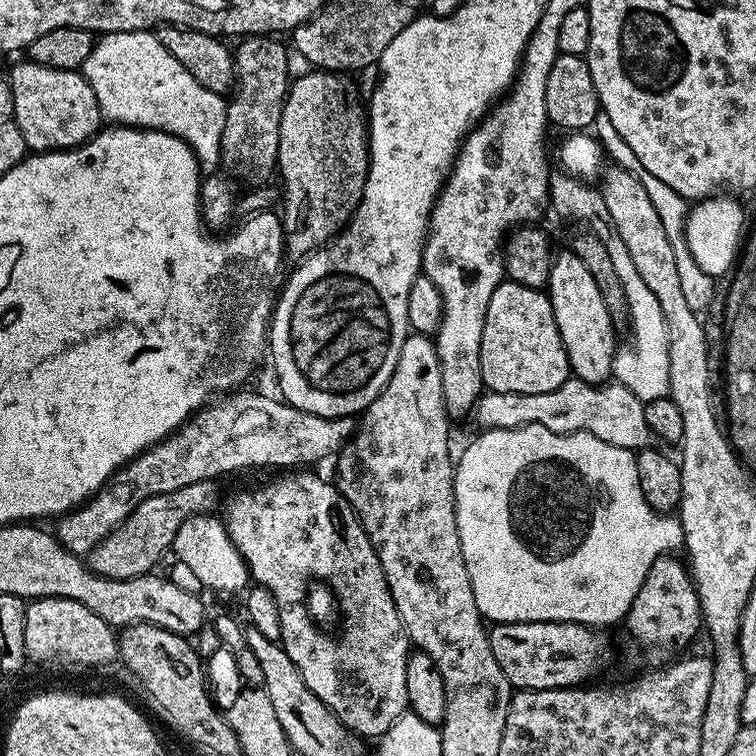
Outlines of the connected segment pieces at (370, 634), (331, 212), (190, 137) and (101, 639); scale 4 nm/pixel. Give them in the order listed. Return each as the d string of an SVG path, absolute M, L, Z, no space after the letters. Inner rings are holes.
M292 470L287 474L280 474L277 480L272 480L269 484L264 484L256 493L240 492L237 496L227 497L226 503L223 505L224 520L222 516L222 524L228 527L226 532L227 539L238 550L238 554L244 559L244 565L248 567L248 575L259 587L265 588L266 591L274 598L274 602L278 606L278 622L280 623L279 644L286 650L286 654L290 654L290 662L294 662L294 666L298 666L298 674L302 674L302 682L306 682L308 689L314 694L318 694L318 698L322 698L324 705L334 713L340 721L344 723L351 732L355 732L361 738L379 738L384 733L390 731L394 726L394 722L398 717L409 711L408 707L408 691L406 690L406 664L410 655L410 641L408 631L404 628L402 618L398 614L398 606L394 606L394 598L390 594L390 586L386 582L386 574L382 570L382 562L380 561L380 553L370 542L367 530L360 525L360 519L356 517L356 511L350 506L350 502L346 502L346 498L340 493L339 487L331 479L323 480L320 476L315 476L312 470ZM310 582L319 582L331 588L336 595L336 603L338 605L339 615L344 620L344 629L341 630L340 636L327 636L327 631L322 630L321 625L314 623L311 614L308 612L308 592Z
M308 70L305 76L300 76L291 81L288 85L288 97L284 100L282 106L282 122L280 123L280 133L278 134L278 158L276 163L278 165L279 179L284 179L284 186L282 185L282 223L284 226L284 246L289 257L293 256L293 261L299 262L312 252L323 248L334 237L339 236L344 231L348 220L360 204L362 198L362 190L366 186L366 178L368 177L368 125L366 123L366 108L360 100L356 97L356 88L348 81L347 75L339 72L326 72L323 70Z
M155 31L103 33L90 50L90 58L86 58L82 74L90 82L94 98L98 98L100 115L105 121L126 128L152 128L155 132L169 132L185 140L194 150L200 162L201 173L212 174L217 171L220 164L225 97L219 92L206 90L202 82L197 82L190 70L186 70L186 66L182 66L182 62L178 62L178 58L174 58L166 46L162 46Z
M41 596L25 607L26 654L40 664L112 664L118 660L118 636L94 610L70 598Z

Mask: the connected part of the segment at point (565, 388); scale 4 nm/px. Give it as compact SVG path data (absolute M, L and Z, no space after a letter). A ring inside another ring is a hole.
M569 378L558 386L558 390L550 390L546 394L502 394L501 392L485 391L481 395L474 409L477 429L487 430L490 428L521 428L527 424L541 424L546 430L567 434L570 432L585 432L594 434L594 438L602 438L602 442L610 442L610 446L622 446L639 450L651 448L654 444L654 437L650 426L646 422L644 413L645 401L639 400L626 386L615 382L599 384L587 384L585 380Z

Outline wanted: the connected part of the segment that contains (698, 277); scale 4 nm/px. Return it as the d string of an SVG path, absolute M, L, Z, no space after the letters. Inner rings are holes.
M602 111L596 115L594 132L607 157L609 154L615 165L625 168L630 175L638 177L642 186L646 188L646 194L650 196L654 210L658 212L658 218L662 220L662 227L666 230L666 238L670 238L670 246L674 246L674 258L678 262L678 279L680 279L682 291L686 297L686 306L690 306L690 310L694 310L698 314L704 314L704 311L711 306L716 292L712 289L714 277L706 274L706 270L702 270L702 266L698 266L698 262L694 262L688 244L684 241L684 224L688 221L689 201L683 200L677 192L670 190L670 186L666 186L666 182L658 182L658 178L654 178L654 174L647 172L642 166L642 162L638 162L638 158L634 158L634 150L630 150L630 146L626 146L626 142L622 142L622 134L618 134L618 130L614 130L610 118L606 118L606 114Z

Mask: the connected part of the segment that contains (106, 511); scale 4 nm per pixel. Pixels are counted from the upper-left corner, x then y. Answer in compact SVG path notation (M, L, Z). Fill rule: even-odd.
M236 390L213 399L192 415L180 427L179 432L172 433L152 448L146 449L140 456L129 460L120 471L112 475L111 480L92 499L59 517L57 524L60 525L54 528L54 532L60 543L69 548L75 556L87 557L88 553L106 539L140 503L154 494L170 494L174 490L182 490L182 486L190 486L190 482L216 480L227 472L240 472L243 468L268 467L280 468L276 470L292 470L297 466L316 466L312 464L326 459L328 455L331 457L339 453L340 449L352 439L358 427L357 421L350 416L327 417L306 414L281 402L275 395L263 396L260 392L244 391Z

